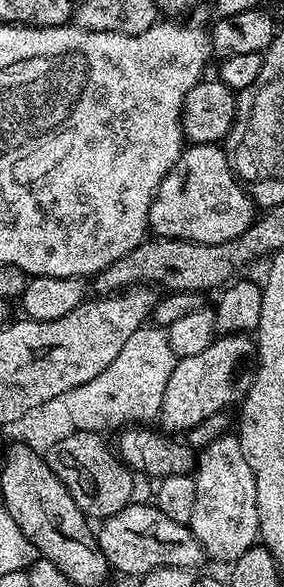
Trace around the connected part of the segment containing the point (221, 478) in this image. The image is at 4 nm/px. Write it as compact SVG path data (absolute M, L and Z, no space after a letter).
M229 432L203 447L198 454L194 477L194 516L190 516L187 525L191 526L198 544L202 544L209 559L225 564L234 563L242 552L257 545L260 533L256 481L254 472L250 472L250 464L246 464L239 437Z

